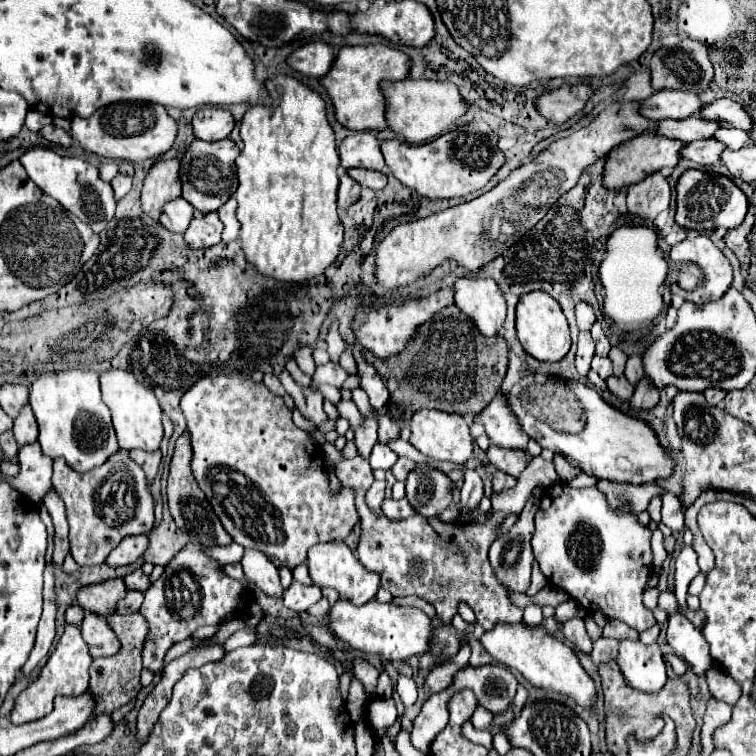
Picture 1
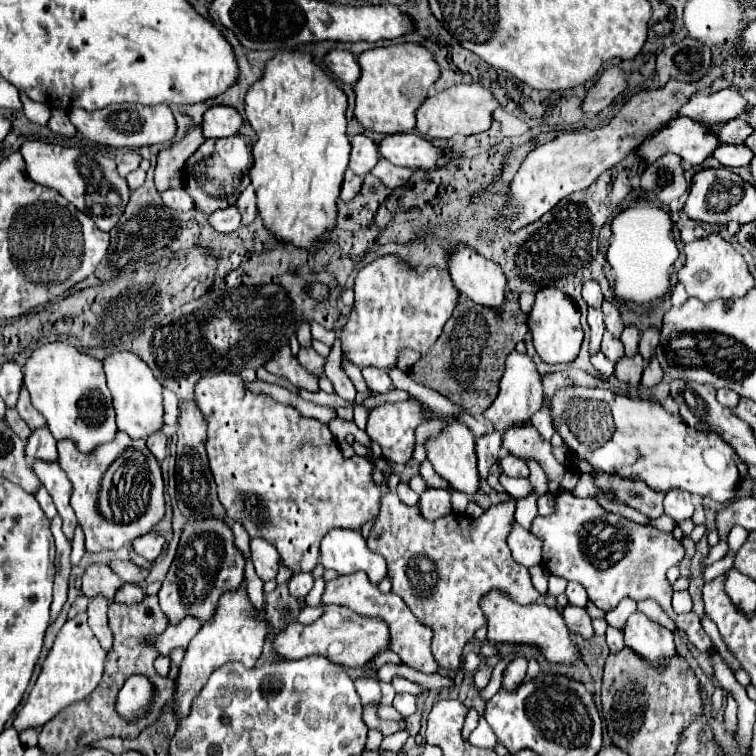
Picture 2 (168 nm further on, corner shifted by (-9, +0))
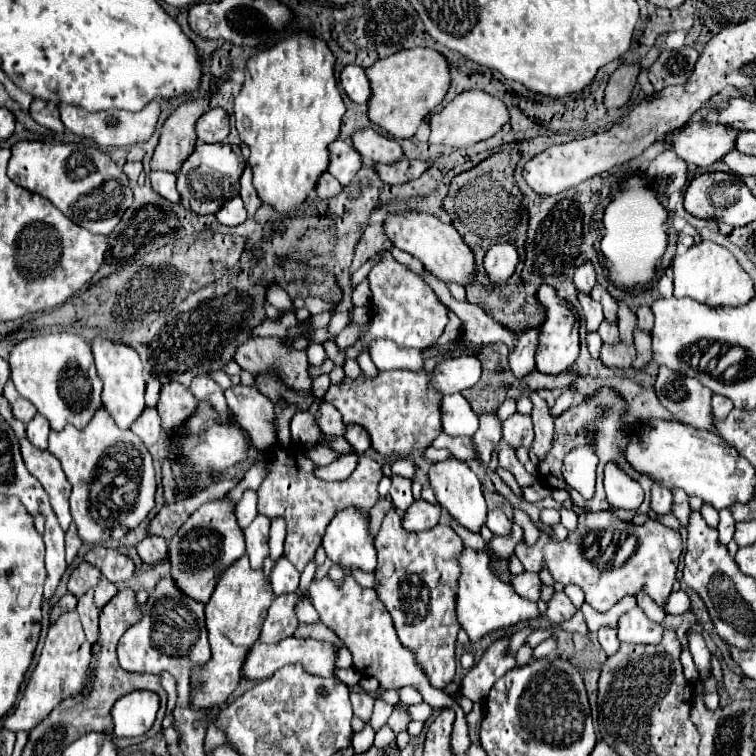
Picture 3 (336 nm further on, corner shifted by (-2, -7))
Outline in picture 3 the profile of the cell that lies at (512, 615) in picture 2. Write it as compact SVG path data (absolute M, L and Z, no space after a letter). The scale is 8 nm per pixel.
M464 548L460 554L460 566L462 574L458 580L458 598L456 598L456 608L458 608L458 622L460 626L468 632L472 642L478 642L482 636L496 632L496 630L506 630L510 626L516 626L520 622L530 622L540 618L540 610L534 602L520 598L512 586L500 582L490 570L488 570L488 556L478 554L472 548Z

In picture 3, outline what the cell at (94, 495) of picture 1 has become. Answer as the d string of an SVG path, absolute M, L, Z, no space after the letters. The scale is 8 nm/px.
M104 408L96 412L82 432L74 426L66 426L60 432L52 430L48 450L60 460L62 470L72 484L70 512L84 544L94 546L110 540L116 526L136 530L154 508L156 480L152 456L144 442L134 436L134 432L120 430Z

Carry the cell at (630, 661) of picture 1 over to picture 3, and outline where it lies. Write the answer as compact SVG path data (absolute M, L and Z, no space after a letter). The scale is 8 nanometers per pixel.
M640 608L620 616L618 622L618 640L628 644L658 644L662 640L664 628L656 622L650 622Z

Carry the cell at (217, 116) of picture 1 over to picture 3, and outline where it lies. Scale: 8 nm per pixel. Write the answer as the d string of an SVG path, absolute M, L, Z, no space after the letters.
M224 108L206 110L196 122L196 134L200 144L216 144L224 142L230 130L230 118Z

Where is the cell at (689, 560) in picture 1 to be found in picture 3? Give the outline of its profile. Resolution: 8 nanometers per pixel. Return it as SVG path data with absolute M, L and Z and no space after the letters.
M729 508L720 510L719 517L719 524L717 526L719 539L723 545L727 545L733 538L736 522Z

